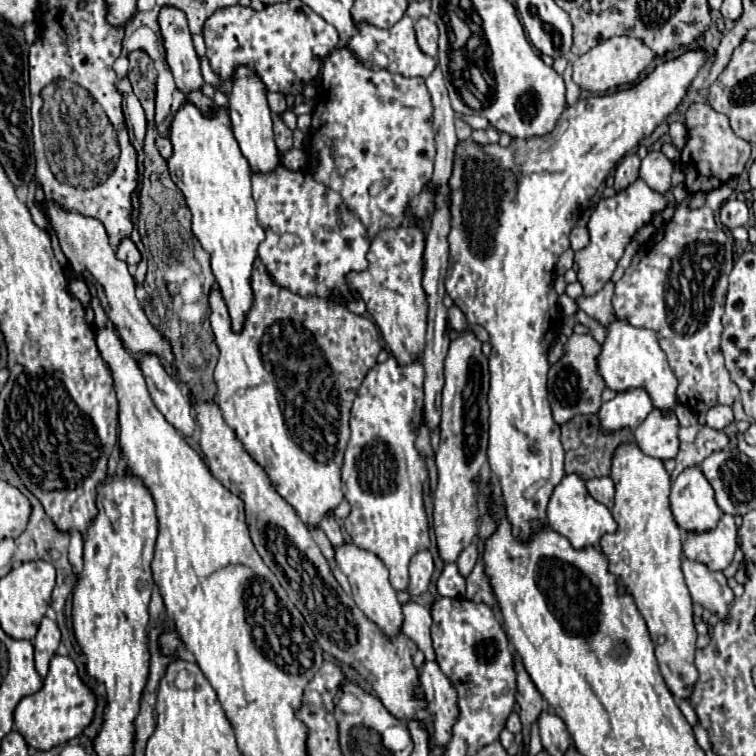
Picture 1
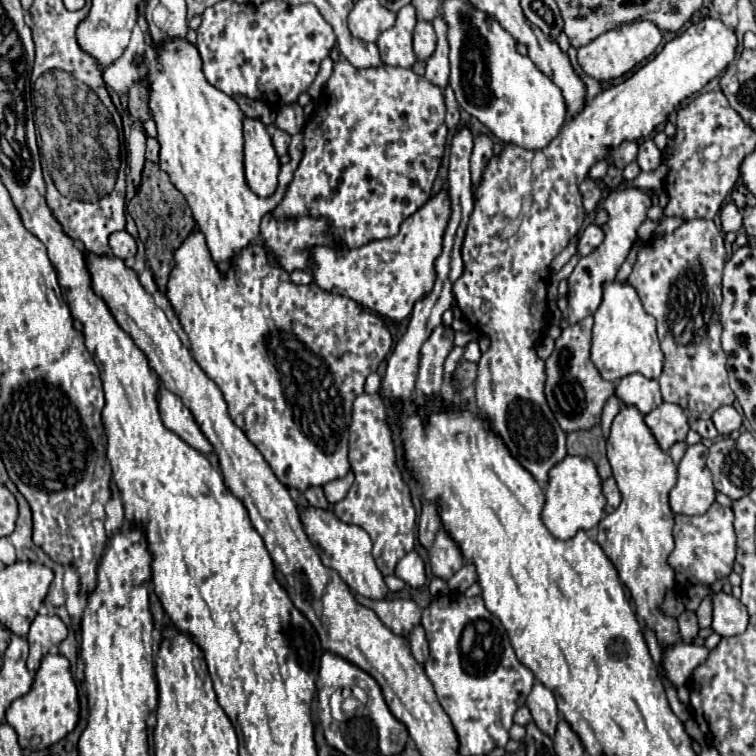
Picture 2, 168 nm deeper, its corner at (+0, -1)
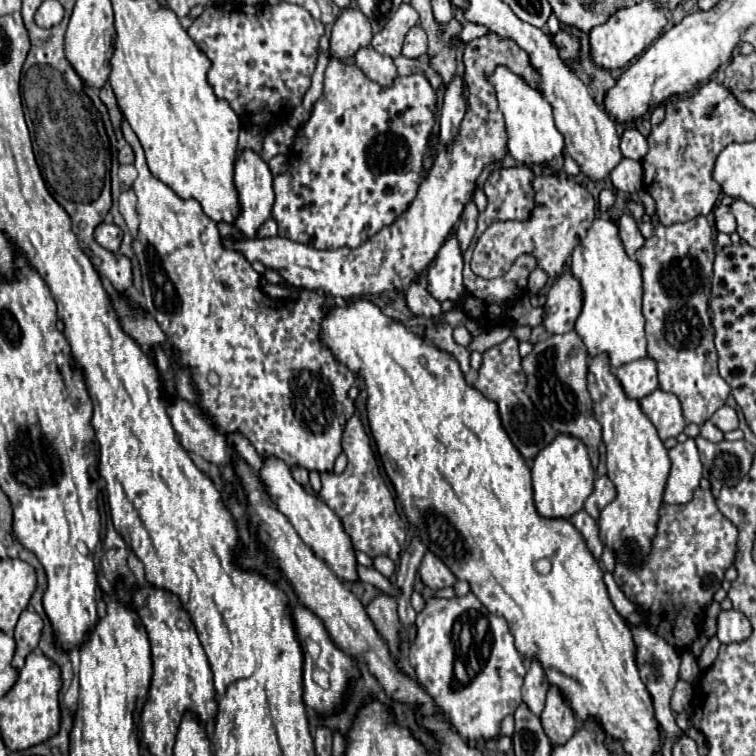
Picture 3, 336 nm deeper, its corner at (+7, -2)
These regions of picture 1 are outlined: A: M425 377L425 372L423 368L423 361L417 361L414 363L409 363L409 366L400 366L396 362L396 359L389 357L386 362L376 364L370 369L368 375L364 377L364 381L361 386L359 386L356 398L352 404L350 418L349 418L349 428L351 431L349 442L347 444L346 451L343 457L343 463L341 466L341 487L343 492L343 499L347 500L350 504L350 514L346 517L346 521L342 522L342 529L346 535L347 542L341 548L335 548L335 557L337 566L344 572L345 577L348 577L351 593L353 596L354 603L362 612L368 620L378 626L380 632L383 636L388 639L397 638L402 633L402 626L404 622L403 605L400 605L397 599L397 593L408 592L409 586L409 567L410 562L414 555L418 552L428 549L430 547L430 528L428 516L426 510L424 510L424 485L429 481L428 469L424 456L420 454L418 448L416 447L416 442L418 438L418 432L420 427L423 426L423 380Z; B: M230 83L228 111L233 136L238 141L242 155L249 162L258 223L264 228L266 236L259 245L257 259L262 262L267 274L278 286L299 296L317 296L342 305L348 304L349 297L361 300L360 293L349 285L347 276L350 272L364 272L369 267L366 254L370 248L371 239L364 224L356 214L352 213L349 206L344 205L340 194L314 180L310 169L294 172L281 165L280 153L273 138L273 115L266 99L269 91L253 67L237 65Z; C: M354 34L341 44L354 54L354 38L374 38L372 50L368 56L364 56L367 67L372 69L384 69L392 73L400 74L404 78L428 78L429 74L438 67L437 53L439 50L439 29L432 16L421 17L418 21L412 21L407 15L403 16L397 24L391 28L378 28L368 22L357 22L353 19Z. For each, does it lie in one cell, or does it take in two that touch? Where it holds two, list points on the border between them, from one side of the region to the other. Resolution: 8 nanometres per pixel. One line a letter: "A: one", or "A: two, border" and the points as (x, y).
A: two, border (347, 541), (371, 551), (383, 563), (388, 571), (388, 581), (396, 593)
B: two, border (280, 165), (276, 165), (269, 171), (251, 171)
C: two, border (415, 21), (414, 31), (417, 45), (425, 53), (436, 58)

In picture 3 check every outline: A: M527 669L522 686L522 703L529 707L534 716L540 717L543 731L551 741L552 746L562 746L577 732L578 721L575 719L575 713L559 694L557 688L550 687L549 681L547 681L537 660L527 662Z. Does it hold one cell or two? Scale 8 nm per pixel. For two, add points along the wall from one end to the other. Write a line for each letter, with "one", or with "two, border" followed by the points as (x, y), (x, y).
A: two, border (550, 687), (546, 691), (540, 717)

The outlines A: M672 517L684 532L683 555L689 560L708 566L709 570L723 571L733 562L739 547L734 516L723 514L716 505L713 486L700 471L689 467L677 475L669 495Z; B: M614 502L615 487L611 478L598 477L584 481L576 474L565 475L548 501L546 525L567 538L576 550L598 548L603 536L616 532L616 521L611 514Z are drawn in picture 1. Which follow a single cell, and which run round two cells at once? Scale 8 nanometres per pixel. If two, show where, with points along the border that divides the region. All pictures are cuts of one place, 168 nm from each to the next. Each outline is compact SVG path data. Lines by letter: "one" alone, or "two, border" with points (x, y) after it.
A: two, border (723, 514), (712, 529), (700, 532), (684, 532)
B: two, border (585, 481), (585, 489), (610, 509)

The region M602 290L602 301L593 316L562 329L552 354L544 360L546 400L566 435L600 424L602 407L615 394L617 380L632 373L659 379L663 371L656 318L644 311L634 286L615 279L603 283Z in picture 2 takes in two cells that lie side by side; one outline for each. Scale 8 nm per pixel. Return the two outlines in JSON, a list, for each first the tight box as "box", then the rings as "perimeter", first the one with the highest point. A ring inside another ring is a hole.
[{"box":[591,280,664,382],"perimeter":[[[627,280],[603,283],[602,301],[593,314],[591,360],[602,378],[617,382],[626,375],[640,373],[659,379],[664,355],[657,337],[657,322],[644,311],[640,296]]]},{"box":[544,316,615,434],"perimeter":[[[593,316],[562,329],[554,350],[544,360],[545,396],[560,428],[565,434],[592,429],[600,424],[604,403],[615,394],[615,382],[601,377],[591,360]]]}]

